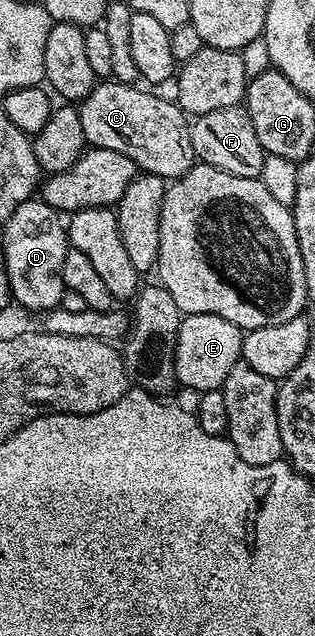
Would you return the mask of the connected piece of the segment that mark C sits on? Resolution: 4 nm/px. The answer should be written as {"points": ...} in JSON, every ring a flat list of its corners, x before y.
{"points":[[113,79,95,84,93,91,77,106,86,144,128,155,142,173,163,179,180,178,196,164,190,138,191,122,173,100,165,101,154,91,141,93,138,88,137,84,121,85]]}

